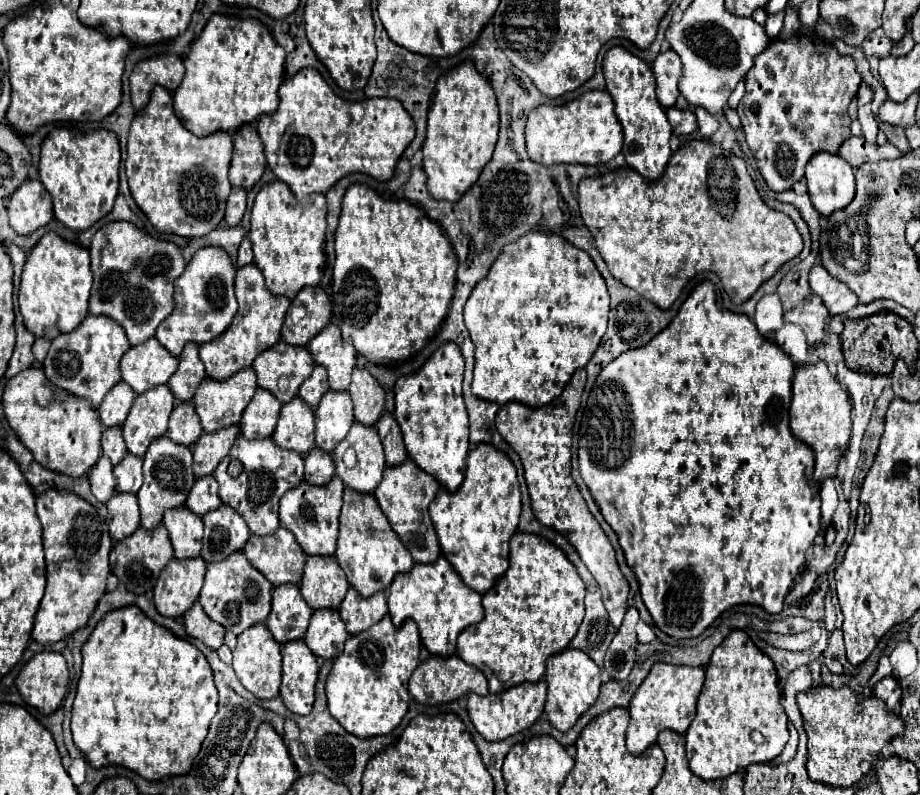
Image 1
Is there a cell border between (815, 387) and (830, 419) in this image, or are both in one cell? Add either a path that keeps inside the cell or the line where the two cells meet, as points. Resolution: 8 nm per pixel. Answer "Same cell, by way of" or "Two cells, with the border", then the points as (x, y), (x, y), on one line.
Same cell, by way of (823, 402)

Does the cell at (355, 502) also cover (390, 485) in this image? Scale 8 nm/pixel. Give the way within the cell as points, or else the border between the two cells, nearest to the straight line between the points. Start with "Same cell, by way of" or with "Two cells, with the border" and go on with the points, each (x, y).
Two cells, with the border (373, 493), (395, 534), (400, 538), (402, 545), (408, 549), (414, 563)

